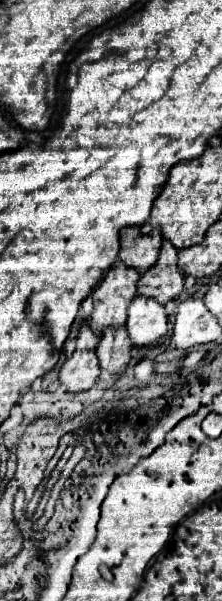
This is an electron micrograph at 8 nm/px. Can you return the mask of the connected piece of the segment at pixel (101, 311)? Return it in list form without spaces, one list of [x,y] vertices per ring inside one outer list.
[[[121,260],[111,264],[109,272],[103,276],[101,284],[93,292],[93,314],[89,324],[95,332],[103,332],[107,328],[123,326],[127,318],[127,308],[131,298],[137,294],[137,282],[141,274]]]

